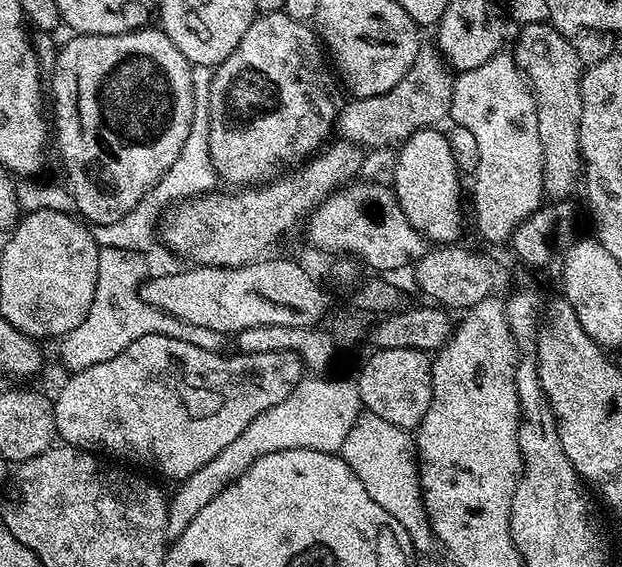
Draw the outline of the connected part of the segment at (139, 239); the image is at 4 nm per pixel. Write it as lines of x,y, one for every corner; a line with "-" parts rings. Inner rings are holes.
196,65
192,68
191,78
194,89
194,115
193,123
190,124
189,136
181,147
177,159
173,161
172,167
162,176
162,179
138,201
137,207
127,212
116,223
92,226
94,241
100,248
127,249
142,253
149,252
153,241
157,239
158,224
165,210
169,209
178,201
185,198
196,197
210,192
218,182
218,174
209,155
209,119
208,119
208,97
211,86
212,68
208,65

